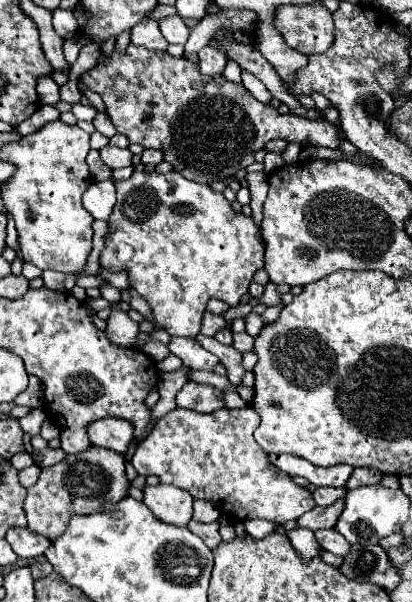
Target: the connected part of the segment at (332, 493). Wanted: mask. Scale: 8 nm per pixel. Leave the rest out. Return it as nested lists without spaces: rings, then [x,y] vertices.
[[[318,487],[314,491],[314,501],[320,507],[328,507],[328,505],[336,503],[338,499],[344,499],[346,493],[348,493],[346,487]]]

